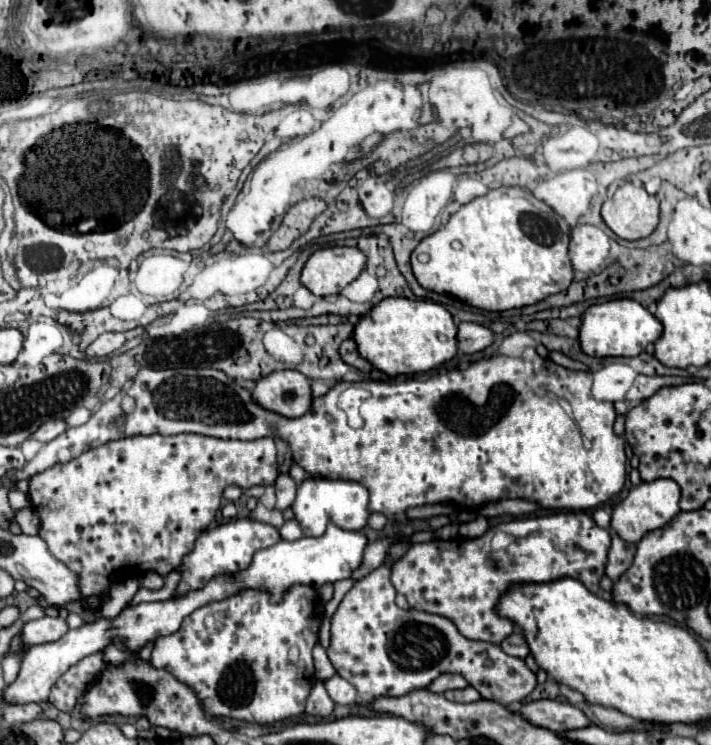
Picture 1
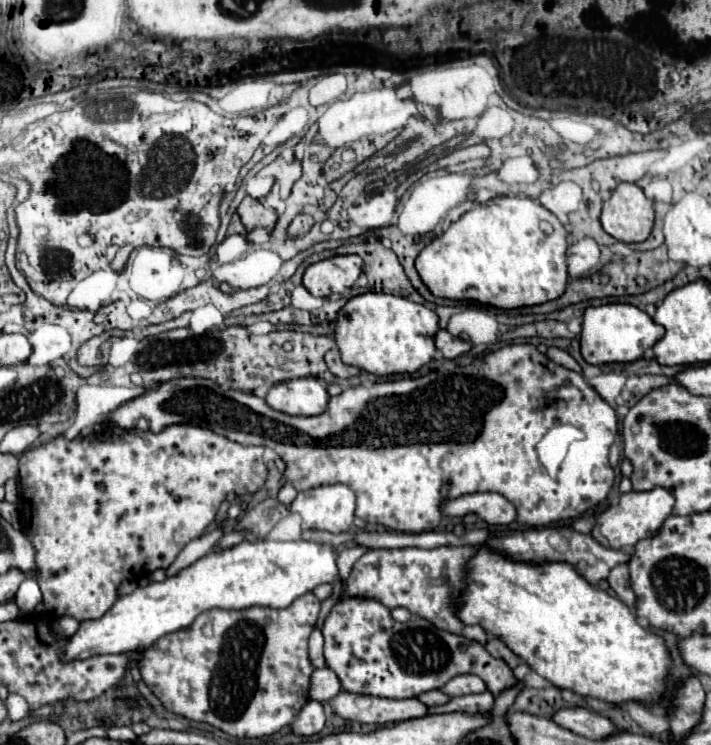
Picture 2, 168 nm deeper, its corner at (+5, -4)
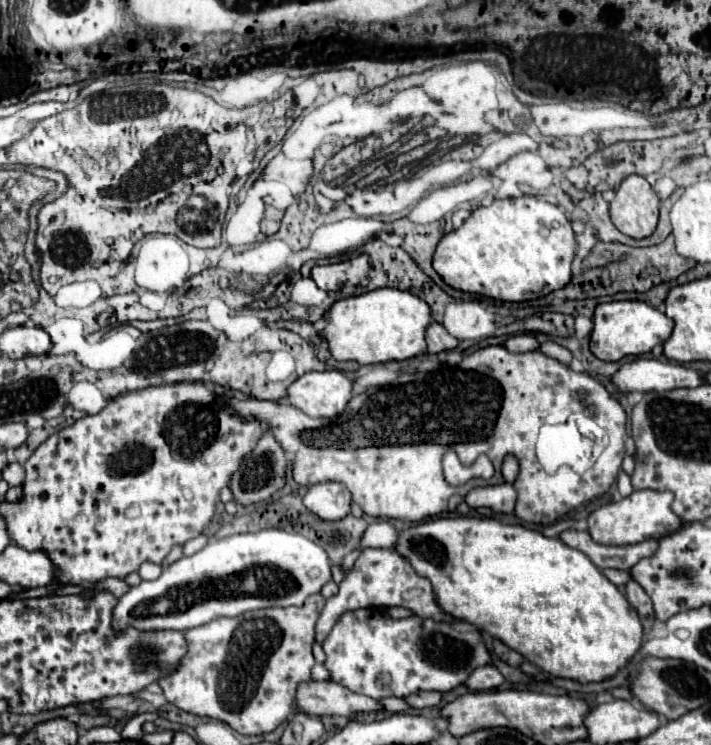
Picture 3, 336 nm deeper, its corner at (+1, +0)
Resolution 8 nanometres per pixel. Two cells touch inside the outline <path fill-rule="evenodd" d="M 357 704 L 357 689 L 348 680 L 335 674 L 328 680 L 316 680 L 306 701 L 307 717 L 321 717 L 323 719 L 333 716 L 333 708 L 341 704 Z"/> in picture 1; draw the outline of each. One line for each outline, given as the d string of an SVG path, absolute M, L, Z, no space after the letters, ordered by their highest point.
M339 674L323 681L323 685L325 685L329 697L333 703L336 703L337 707L340 707L341 704L353 704L353 702L357 704L357 689Z
M316 680L309 697L306 701L306 710L304 711L307 717L321 717L323 719L333 716L333 708L336 709L336 703L329 697L325 685L322 680Z

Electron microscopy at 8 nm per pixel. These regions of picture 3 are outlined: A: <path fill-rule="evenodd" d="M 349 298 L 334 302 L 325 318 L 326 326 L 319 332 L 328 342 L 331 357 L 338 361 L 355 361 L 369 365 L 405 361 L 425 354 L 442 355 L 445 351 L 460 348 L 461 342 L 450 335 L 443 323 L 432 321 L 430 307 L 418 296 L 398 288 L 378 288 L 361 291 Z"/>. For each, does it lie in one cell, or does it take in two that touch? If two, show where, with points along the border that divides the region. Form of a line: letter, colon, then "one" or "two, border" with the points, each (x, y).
A: two, border (433, 321), (424, 331), (425, 349), (427, 351)

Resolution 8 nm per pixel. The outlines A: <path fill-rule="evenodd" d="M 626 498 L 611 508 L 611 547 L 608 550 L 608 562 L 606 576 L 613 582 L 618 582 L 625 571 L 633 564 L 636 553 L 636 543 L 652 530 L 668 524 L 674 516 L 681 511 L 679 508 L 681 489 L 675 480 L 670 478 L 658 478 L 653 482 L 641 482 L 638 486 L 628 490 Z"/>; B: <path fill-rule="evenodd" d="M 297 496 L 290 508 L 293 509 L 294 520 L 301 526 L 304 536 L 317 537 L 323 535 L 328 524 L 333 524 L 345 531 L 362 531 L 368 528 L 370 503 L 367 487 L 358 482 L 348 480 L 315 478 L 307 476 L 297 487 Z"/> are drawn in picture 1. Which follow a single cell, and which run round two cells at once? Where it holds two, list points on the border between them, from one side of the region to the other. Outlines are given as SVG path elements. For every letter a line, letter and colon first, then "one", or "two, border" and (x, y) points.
A: two, border (611, 533), (614, 532), (625, 541), (632, 542), (635, 545)
B: one

